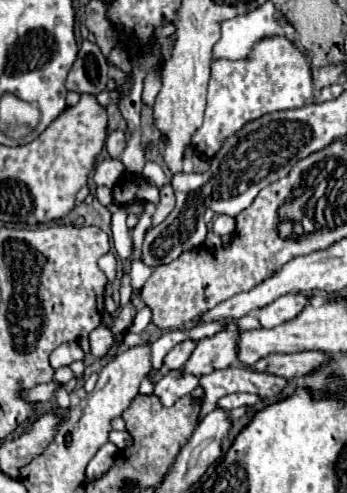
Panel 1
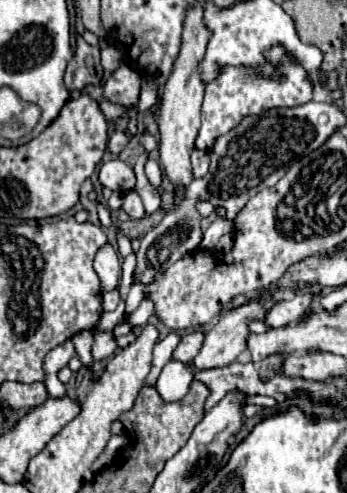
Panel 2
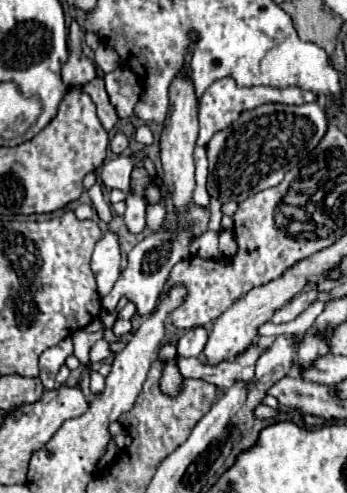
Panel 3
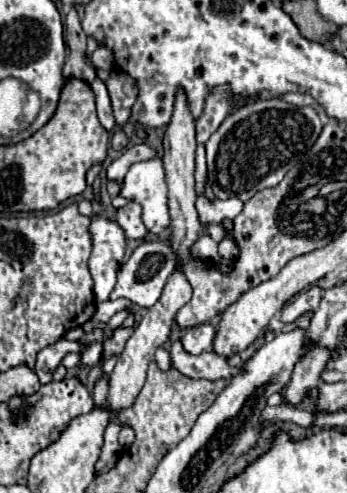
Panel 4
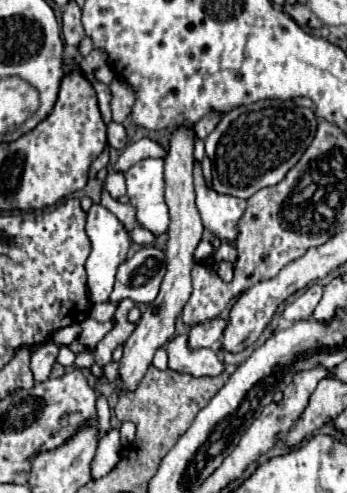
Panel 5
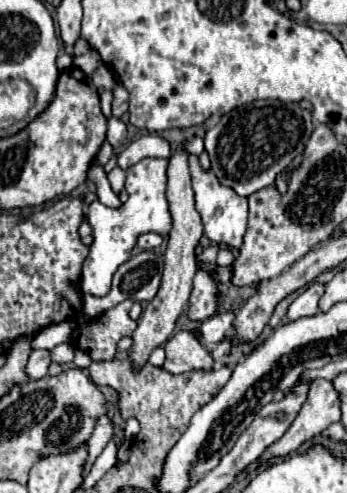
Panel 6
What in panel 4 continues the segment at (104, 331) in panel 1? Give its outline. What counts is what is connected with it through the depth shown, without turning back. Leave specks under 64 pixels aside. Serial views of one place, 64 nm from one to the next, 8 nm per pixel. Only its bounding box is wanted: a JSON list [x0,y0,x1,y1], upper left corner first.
[82,342,104,366]

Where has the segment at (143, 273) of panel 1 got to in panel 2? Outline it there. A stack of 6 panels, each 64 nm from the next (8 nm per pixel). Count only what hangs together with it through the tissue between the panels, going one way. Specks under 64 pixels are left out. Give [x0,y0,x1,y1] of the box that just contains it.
[125,282,145,316]

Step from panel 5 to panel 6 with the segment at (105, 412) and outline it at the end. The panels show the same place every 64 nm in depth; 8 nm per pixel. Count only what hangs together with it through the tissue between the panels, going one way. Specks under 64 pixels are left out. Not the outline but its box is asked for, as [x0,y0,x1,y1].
[84,414,114,472]

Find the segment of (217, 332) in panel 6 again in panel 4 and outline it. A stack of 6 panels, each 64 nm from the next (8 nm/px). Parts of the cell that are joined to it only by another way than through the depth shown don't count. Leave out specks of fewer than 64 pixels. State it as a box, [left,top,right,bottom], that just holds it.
[182,324,214,354]

